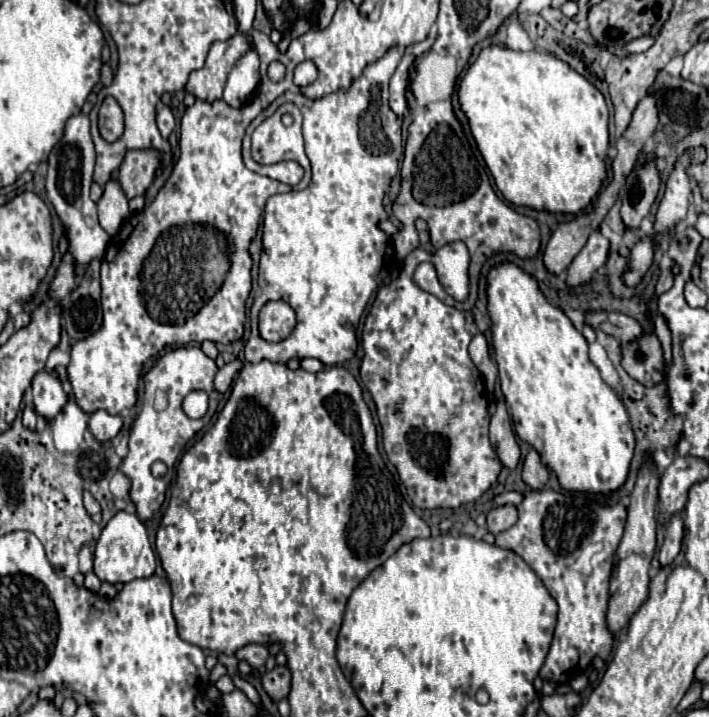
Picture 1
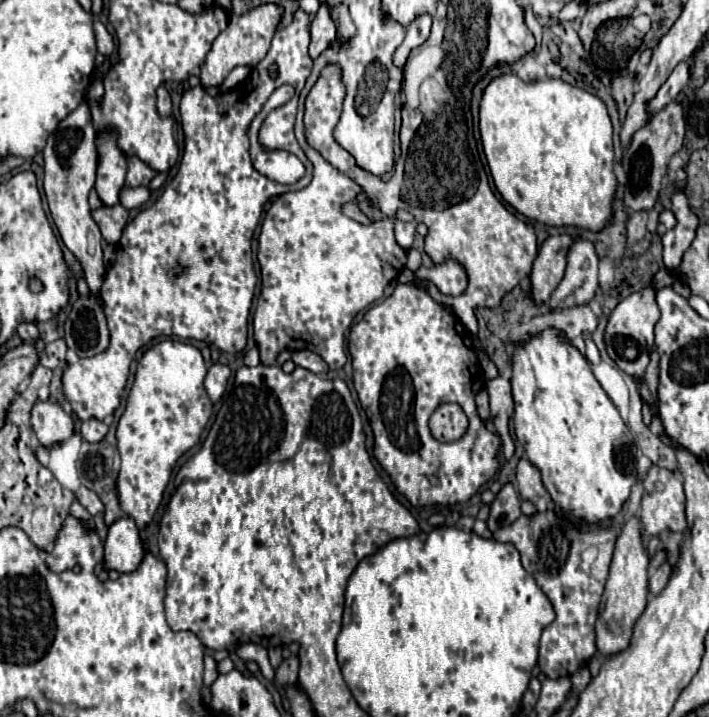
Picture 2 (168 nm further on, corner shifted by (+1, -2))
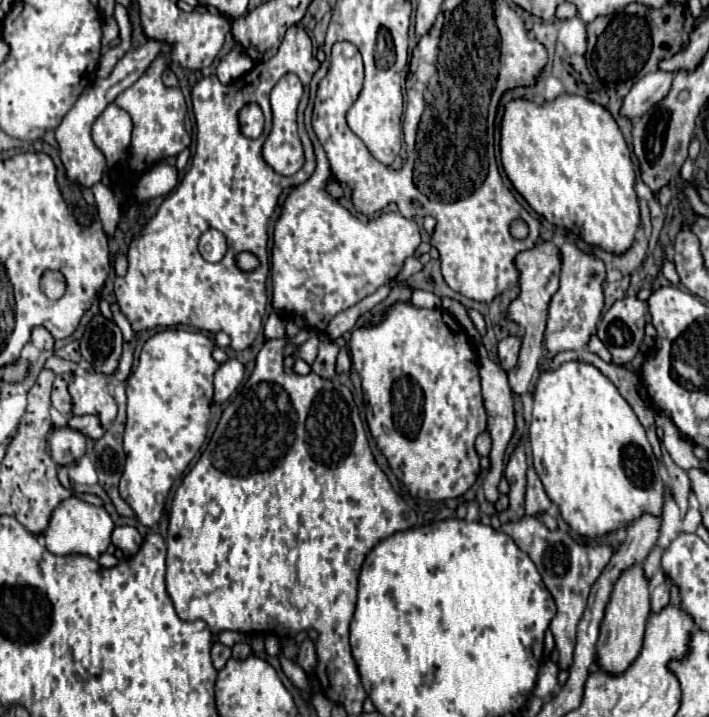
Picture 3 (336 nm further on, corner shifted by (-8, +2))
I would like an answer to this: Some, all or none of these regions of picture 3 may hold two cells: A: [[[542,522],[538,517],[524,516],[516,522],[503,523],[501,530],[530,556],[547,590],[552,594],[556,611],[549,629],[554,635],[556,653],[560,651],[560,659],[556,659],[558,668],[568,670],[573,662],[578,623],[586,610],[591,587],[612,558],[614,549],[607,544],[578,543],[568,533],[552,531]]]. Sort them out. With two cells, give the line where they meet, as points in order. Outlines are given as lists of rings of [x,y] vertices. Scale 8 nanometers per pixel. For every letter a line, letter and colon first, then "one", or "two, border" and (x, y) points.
A: one

